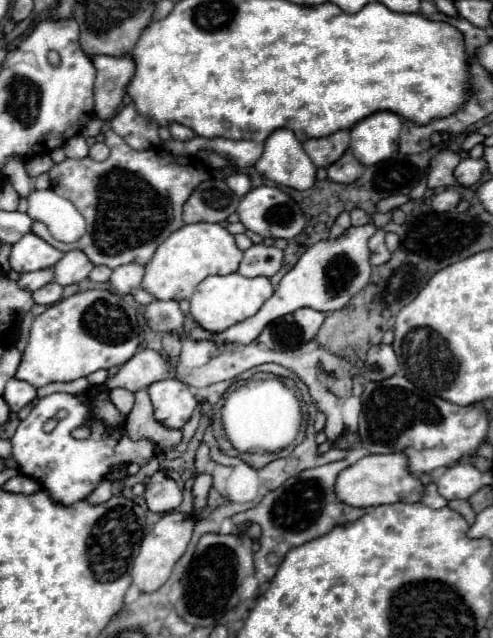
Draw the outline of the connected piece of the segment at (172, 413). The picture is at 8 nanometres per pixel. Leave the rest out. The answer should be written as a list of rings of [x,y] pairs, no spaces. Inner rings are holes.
[[[176,378],[154,382],[148,392],[154,404],[156,420],[168,428],[182,428],[198,406],[190,386]]]

